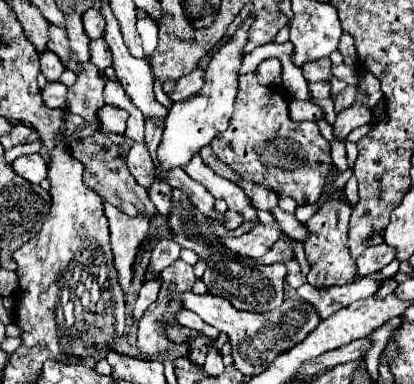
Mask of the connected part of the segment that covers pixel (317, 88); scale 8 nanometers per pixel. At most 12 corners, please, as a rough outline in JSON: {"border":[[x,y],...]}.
{"border":[[330,82],[310,84],[310,94],[316,100],[330,96]]}

